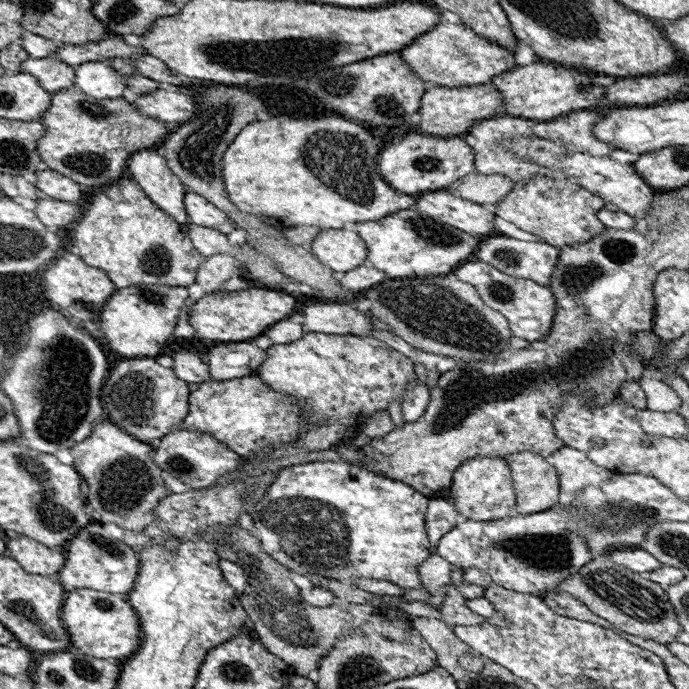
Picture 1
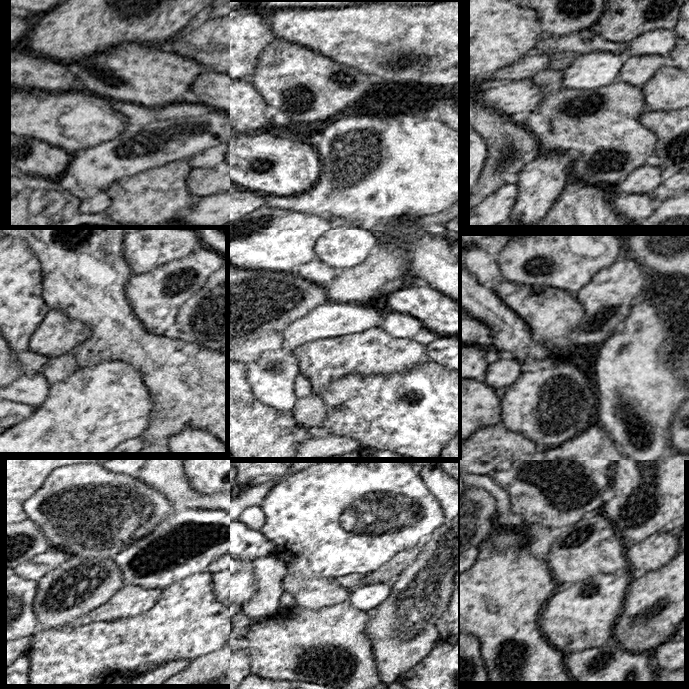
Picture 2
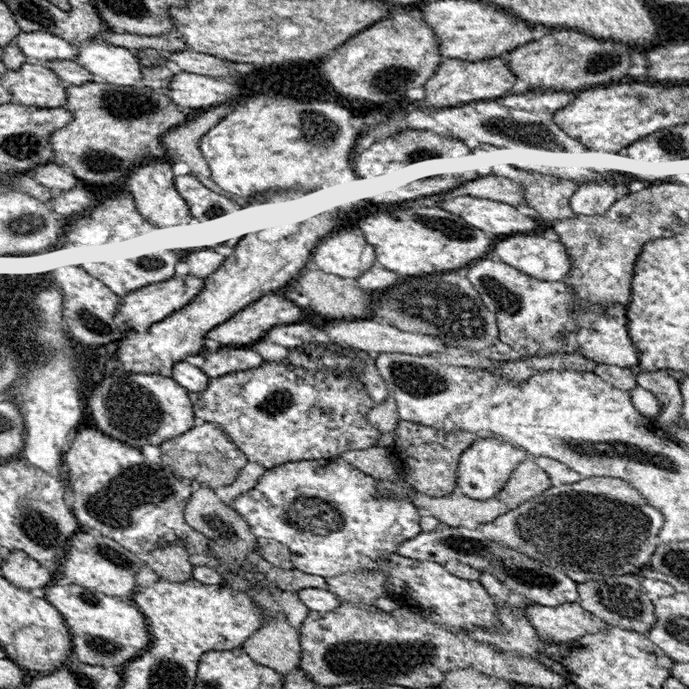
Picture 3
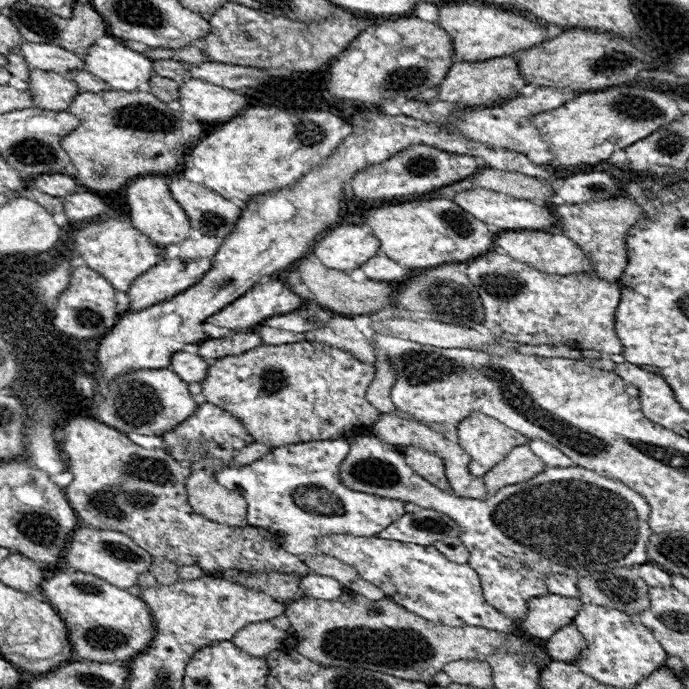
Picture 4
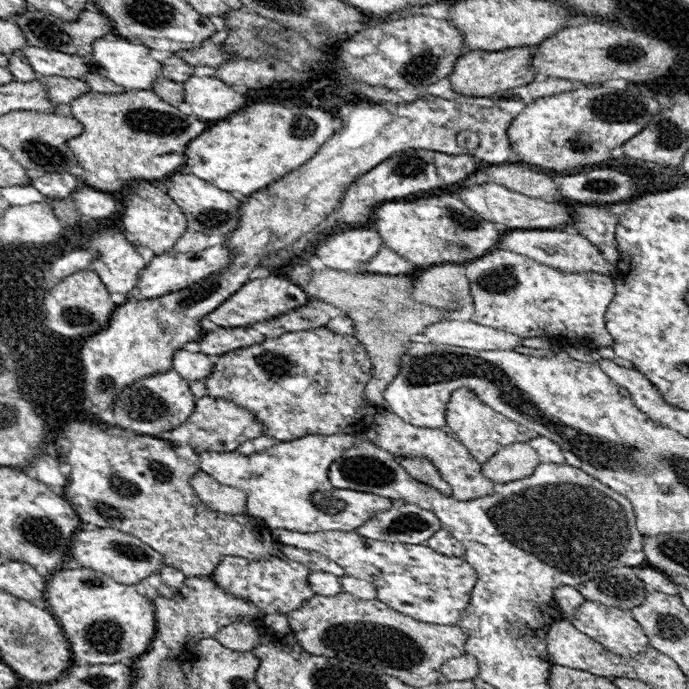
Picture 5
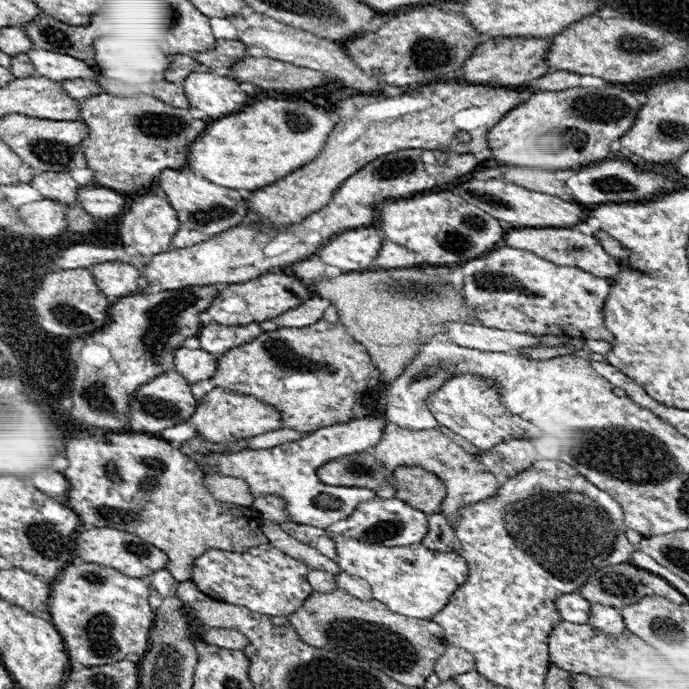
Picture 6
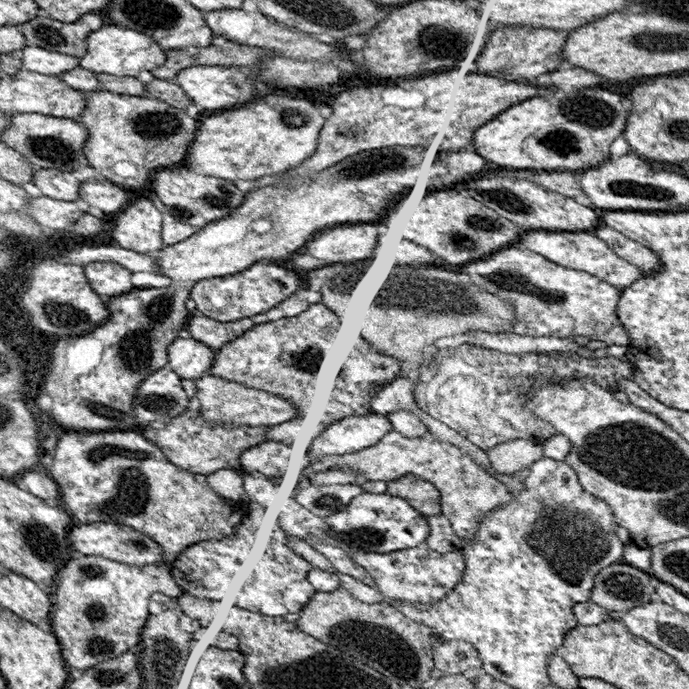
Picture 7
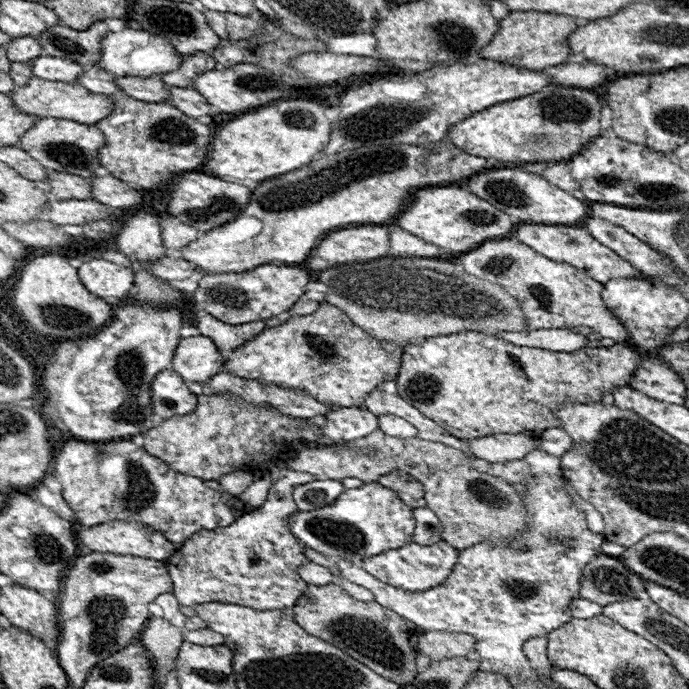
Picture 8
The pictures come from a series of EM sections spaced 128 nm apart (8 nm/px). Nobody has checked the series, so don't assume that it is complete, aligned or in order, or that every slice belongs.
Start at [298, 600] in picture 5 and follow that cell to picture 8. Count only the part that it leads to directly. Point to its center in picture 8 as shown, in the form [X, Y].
[254, 562]

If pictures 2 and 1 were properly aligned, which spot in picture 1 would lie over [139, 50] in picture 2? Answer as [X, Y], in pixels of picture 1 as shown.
[560, 56]

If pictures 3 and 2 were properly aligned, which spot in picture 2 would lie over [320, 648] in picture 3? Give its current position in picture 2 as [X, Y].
[367, 643]

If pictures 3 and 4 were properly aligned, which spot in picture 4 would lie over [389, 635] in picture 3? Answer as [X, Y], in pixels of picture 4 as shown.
[388, 626]

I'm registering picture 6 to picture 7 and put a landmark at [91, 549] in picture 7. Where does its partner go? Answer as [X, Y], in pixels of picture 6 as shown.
[96, 551]

